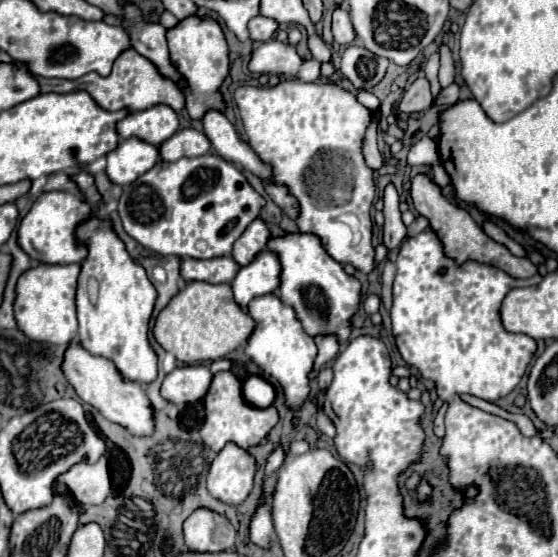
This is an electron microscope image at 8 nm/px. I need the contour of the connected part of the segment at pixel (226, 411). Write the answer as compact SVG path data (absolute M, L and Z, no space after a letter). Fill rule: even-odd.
M231 370L217 372L213 376L211 386L205 394L205 422L201 428L203 444L209 446L213 452L221 452L225 442L229 442L229 440L235 442L237 446L241 446L243 450L249 450L249 448L257 446L271 432L271 428L277 422L279 422L279 412L275 406L257 408L243 398L241 382L235 378L235 374Z

